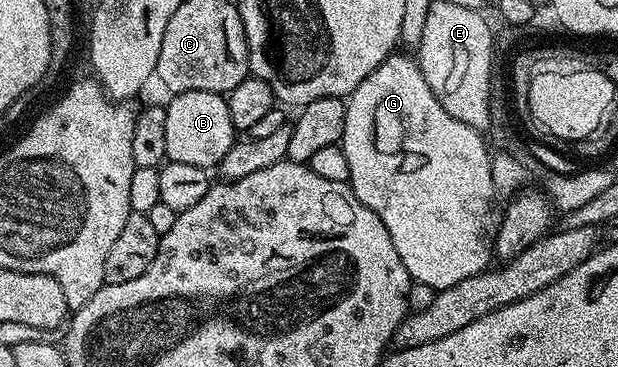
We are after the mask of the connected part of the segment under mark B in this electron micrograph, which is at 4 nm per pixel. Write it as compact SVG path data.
M191 90L178 92L173 101L165 104L167 110L167 157L175 162L187 162L187 166L199 166L206 170L218 167L235 143L235 129L231 122L231 110L227 110L225 96L219 92Z

